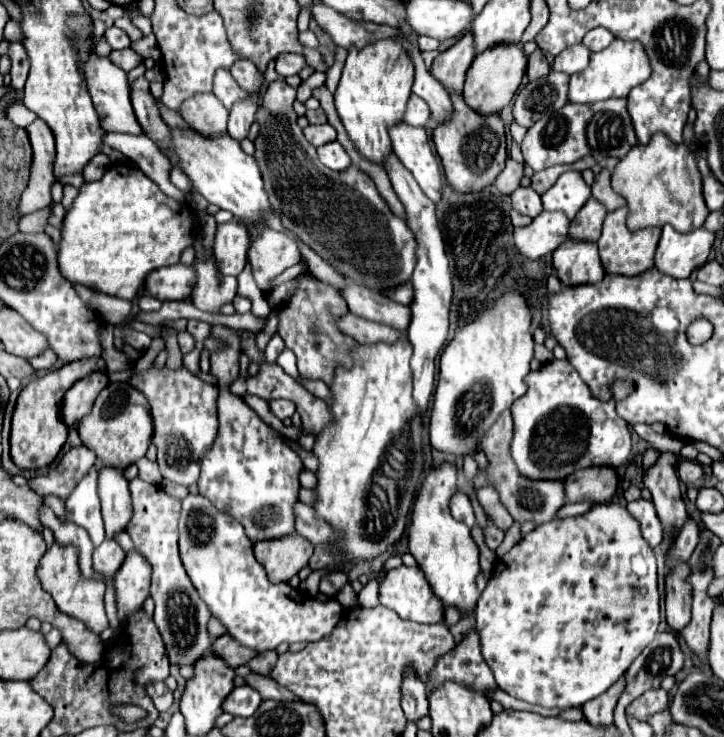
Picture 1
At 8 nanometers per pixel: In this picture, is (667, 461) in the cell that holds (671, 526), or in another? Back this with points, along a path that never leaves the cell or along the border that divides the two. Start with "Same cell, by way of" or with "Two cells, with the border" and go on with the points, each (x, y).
Same cell, by way of (655, 487), (654, 474)

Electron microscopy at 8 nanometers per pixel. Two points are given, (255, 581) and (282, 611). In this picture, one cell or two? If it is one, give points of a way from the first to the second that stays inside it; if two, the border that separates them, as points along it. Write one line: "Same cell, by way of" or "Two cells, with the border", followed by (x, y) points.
Same cell, by way of (253, 609)

